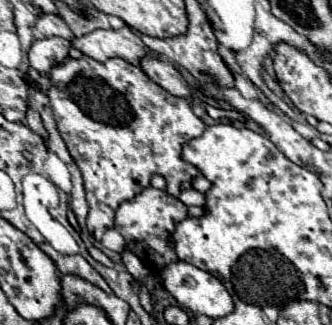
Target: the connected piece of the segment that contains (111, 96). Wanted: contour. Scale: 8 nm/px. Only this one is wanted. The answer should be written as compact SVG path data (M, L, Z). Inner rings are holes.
M82 56L80 60L66 58L62 66L52 68L50 72L50 88L48 98L50 106L58 124L58 132L64 138L70 156L74 158L76 166L82 172L84 188L86 188L86 200L90 206L88 212L88 232L94 240L100 242L102 234L110 228L114 228L114 212L118 206L136 194L140 194L146 186L150 186L152 174L164 176L168 182L170 196L180 194L180 184L190 182L194 176L198 176L198 168L182 160L182 144L186 144L192 138L198 138L206 124L192 112L186 98L178 98L168 94L158 84L150 82L142 70L122 58L110 58L104 64L96 62L88 56Z

